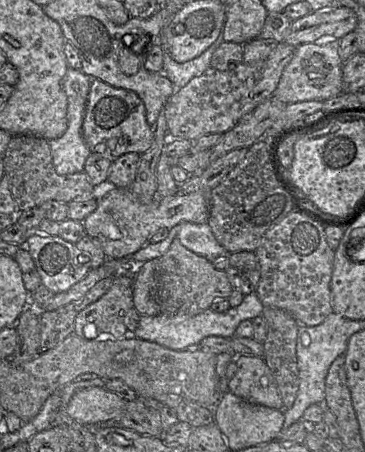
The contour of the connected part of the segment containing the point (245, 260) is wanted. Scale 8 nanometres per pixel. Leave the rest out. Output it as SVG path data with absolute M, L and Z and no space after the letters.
M242 251L228 255L226 274L233 288L244 296L256 291L260 280L260 266L254 252Z

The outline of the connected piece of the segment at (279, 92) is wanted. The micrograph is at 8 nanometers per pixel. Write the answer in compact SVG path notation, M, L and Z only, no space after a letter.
M326 39L297 46L291 61L282 72L273 96L288 105L310 100L325 101L341 94L344 83L339 46L339 39Z

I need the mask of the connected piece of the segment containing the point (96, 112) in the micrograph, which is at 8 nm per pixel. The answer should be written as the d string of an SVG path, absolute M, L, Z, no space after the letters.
M97 78L91 80L82 124L83 138L91 153L117 159L126 153L146 152L152 144L153 127L146 120L141 98L134 91L113 87Z

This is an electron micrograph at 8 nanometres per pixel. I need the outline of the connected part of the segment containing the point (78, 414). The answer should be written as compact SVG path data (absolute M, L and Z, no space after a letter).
M88 387L77 391L70 399L66 413L73 420L88 427L97 427L118 419L128 401L106 387Z

